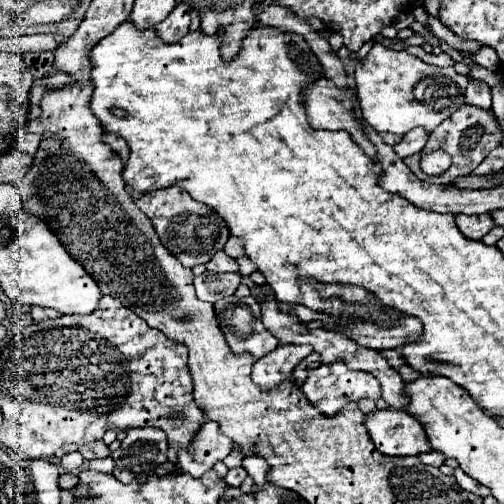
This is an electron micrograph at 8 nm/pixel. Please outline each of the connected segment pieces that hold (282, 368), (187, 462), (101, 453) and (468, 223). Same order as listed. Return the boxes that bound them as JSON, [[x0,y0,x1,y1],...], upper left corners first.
[[252,345,310,389],[176,421,234,477],[80,441,110,461],[456,215,494,239]]

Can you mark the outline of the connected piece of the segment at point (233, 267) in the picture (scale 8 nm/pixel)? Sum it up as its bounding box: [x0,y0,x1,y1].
[206,251,239,273]

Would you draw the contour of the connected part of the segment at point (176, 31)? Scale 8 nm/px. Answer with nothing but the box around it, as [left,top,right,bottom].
[156,1,190,43]

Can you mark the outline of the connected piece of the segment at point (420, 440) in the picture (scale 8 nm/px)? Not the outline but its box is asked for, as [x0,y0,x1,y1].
[364,409,430,455]

